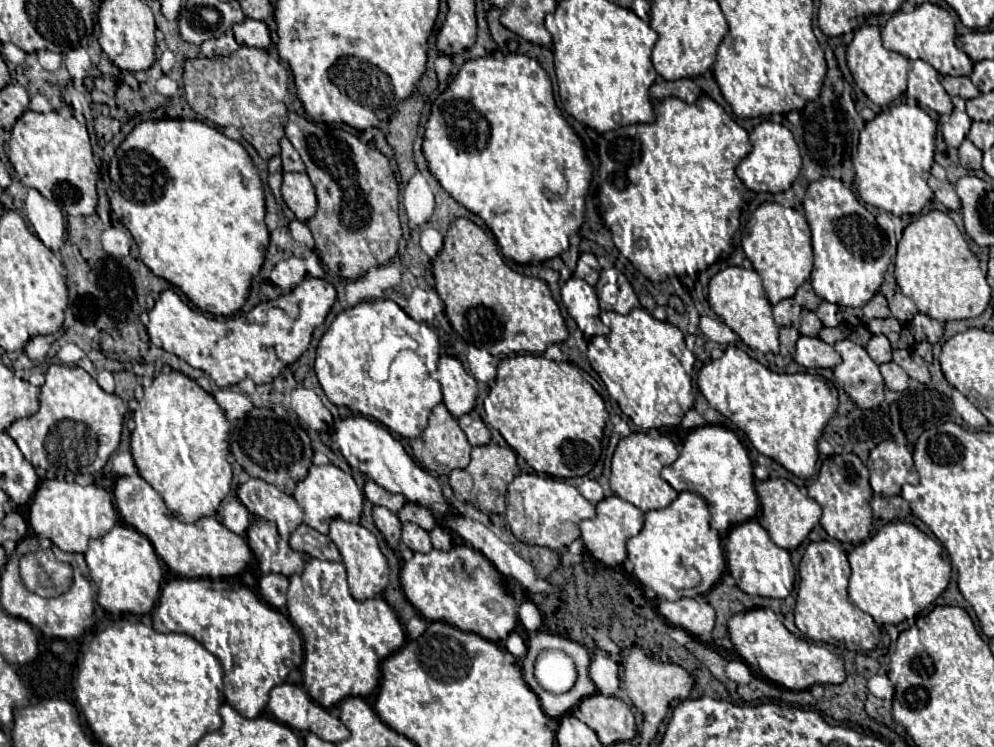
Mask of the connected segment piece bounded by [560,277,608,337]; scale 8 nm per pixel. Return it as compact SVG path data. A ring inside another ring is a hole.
M572 277L564 283L560 293L562 293L562 303L568 309L568 315L578 323L580 331L586 337L608 333L608 327L600 321L598 297L592 285L588 285L578 277Z

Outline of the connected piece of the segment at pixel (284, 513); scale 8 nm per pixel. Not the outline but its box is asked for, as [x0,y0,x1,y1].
[238,477,302,537]

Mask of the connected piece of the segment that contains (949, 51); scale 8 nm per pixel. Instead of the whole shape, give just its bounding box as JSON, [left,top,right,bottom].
[882,3,972,75]

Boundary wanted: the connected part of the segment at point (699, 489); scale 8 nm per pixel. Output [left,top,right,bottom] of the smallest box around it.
[662,425,758,531]

